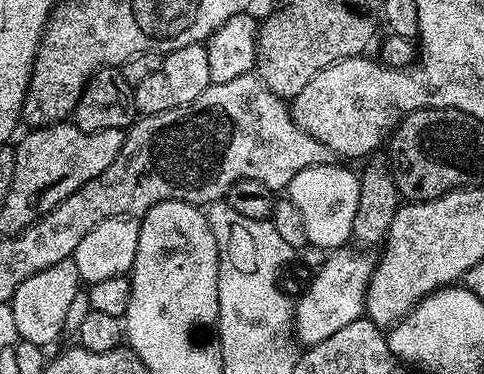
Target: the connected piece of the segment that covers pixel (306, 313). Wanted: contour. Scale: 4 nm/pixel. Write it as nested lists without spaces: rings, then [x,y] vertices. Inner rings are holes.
[[[345,246],[325,255],[328,257],[325,258],[324,265],[317,270],[316,277],[309,282],[304,297],[300,301],[297,299],[294,304],[294,336],[301,345],[311,346],[318,342],[326,342],[330,334],[342,330],[342,326],[350,326],[350,322],[365,315],[364,303],[374,260],[364,252],[367,251]]]

